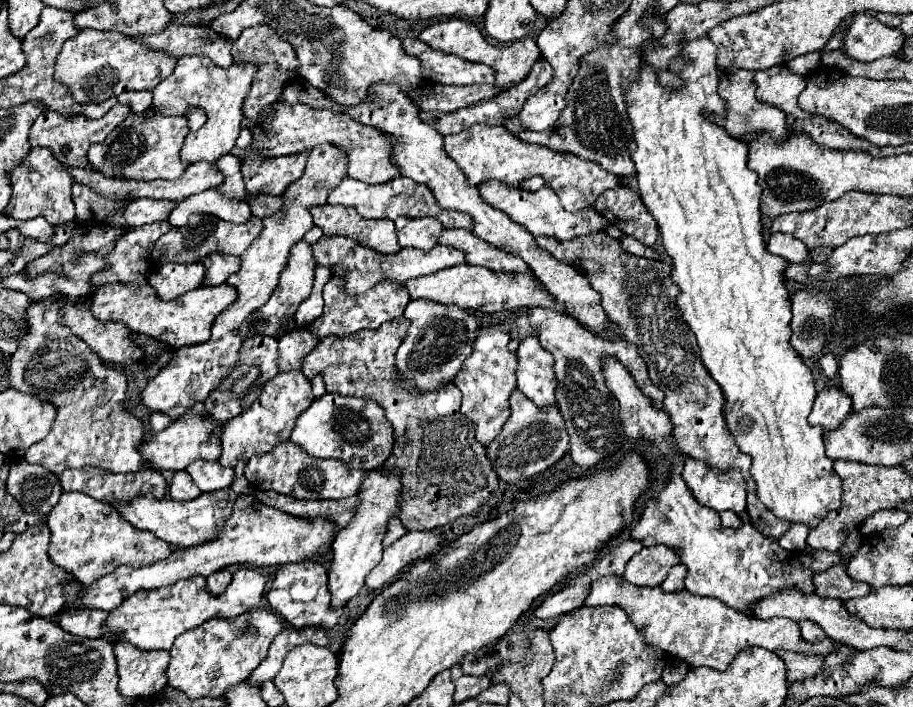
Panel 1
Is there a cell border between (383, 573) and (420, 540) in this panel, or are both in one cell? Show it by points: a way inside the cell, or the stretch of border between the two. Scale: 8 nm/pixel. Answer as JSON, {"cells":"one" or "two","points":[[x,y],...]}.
{"cells":"one","points":[[398,553]]}

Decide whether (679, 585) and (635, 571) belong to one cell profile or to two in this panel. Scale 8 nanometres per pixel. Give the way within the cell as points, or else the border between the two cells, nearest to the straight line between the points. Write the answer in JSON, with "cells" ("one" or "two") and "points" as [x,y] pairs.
{"cells":"two","points":[[661,586],[669,571],[675,565],[680,564]]}

